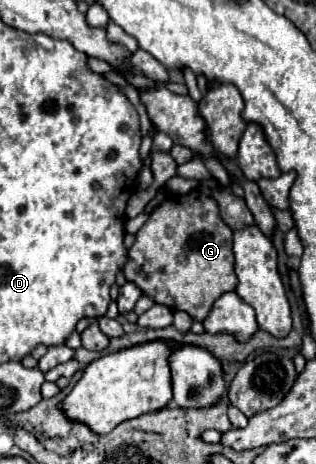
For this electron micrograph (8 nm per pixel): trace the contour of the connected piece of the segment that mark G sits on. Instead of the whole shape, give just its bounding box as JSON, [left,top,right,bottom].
[125,190,237,320]

